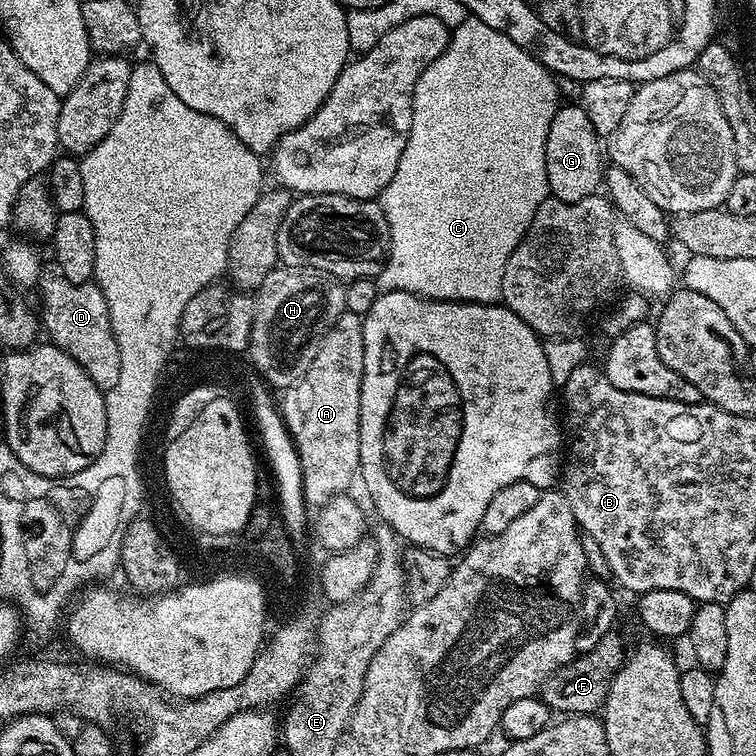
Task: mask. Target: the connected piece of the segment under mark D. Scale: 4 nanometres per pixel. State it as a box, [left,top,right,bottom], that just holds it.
[39,262,122,393]

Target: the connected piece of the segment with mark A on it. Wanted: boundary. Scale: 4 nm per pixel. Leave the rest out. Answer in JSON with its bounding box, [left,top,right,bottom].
[279,311,364,510]

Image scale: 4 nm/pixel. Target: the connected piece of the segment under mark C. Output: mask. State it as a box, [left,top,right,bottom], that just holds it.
[375,15,561,304]

